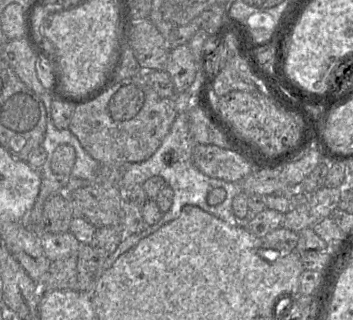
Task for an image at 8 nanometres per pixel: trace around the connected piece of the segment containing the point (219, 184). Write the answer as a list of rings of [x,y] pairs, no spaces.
[[[188,111],[181,112],[181,113],[178,113],[169,133],[165,136],[165,138],[163,139],[157,151],[150,158],[142,162],[126,164],[124,167],[104,167],[104,168],[122,168],[121,178],[119,179],[119,188],[124,193],[129,191],[135,186],[142,186],[146,180],[154,176],[162,177],[165,180],[166,185],[171,187],[173,190],[173,202],[172,202],[170,209],[162,215],[162,217],[156,224],[149,225],[142,232],[138,234],[125,234],[123,239],[117,246],[116,250],[105,259],[103,263],[104,270],[111,267],[112,264],[119,258],[119,256],[121,256],[123,253],[129,251],[131,248],[136,246],[142,239],[152,234],[153,232],[157,231],[166,223],[176,219],[181,214],[182,209],[187,205],[197,206],[201,208],[202,210],[231,224],[232,226],[241,226],[242,228],[248,227],[248,218],[238,218],[234,214],[233,209],[232,209],[232,202],[233,202],[234,197],[237,194],[239,194],[241,191],[243,191],[241,189],[241,184],[225,181],[225,180],[218,179],[218,178],[211,178],[205,175],[204,173],[202,173],[193,163],[193,151],[194,151],[195,144],[196,143],[190,136]]]

